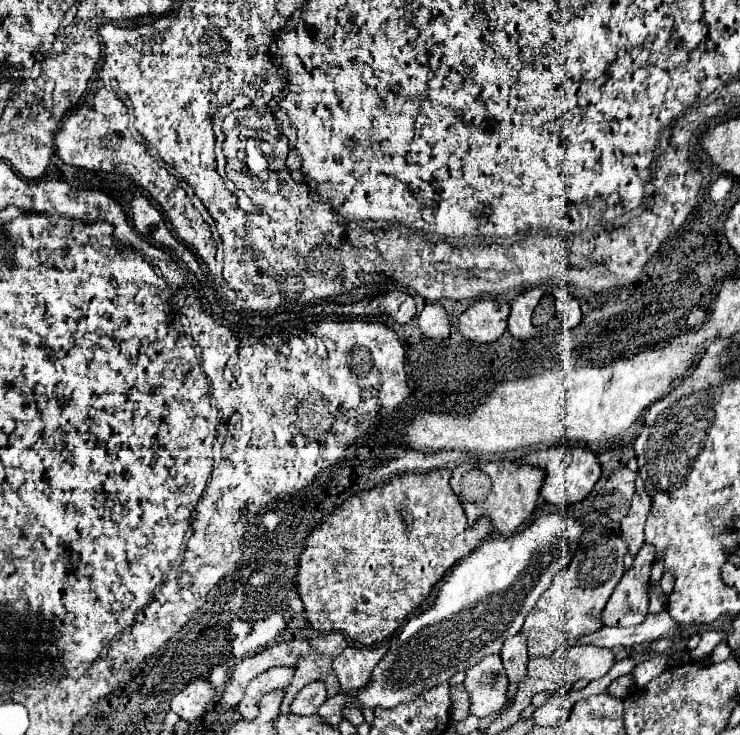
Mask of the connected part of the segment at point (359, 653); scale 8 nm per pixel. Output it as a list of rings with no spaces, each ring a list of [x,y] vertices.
[[[377,644],[377,646],[349,646],[345,648],[333,662],[333,670],[341,682],[341,690],[351,688],[363,688],[369,678],[371,670],[377,666],[377,662],[385,656],[389,644]]]

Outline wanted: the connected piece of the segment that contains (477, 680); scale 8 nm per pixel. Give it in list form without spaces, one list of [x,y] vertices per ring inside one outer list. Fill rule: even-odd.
[[[487,656],[477,666],[465,672],[463,686],[471,696],[471,714],[491,714],[505,704],[507,678],[501,670],[501,658]]]

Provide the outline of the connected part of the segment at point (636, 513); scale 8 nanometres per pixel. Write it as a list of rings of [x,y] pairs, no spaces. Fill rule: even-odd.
[[[647,492],[635,494],[629,514],[621,520],[621,532],[623,532],[623,538],[627,542],[629,554],[633,558],[637,556],[637,552],[643,546],[643,528],[645,528],[647,516],[649,516],[649,508],[651,508],[649,494]]]

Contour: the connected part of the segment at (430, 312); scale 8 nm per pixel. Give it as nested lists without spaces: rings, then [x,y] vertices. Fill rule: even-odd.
[[[439,302],[427,304],[421,310],[421,314],[419,314],[417,320],[419,320],[419,330],[423,332],[423,336],[437,338],[437,340],[449,338],[449,332],[451,332],[449,316],[447,316],[445,308]]]

